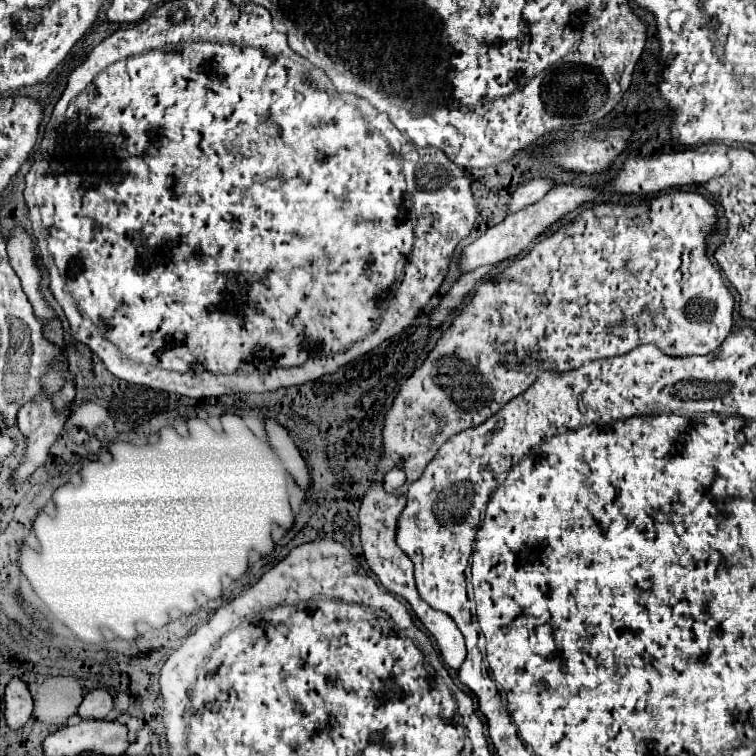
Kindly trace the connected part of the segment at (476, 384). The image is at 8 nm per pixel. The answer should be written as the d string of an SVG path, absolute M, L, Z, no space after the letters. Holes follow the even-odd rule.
M667 191L641 211L637 207L631 207L629 211L627 207L613 203L597 205L591 211L593 215L585 213L585 233L557 231L537 243L523 259L513 261L507 269L481 283L475 291L475 301L471 299L463 313L453 319L449 331L439 339L427 361L401 385L393 407L385 415L383 459L379 463L375 485L363 497L359 509L363 555L383 587L411 605L417 619L433 635L443 661L453 669L457 669L467 655L463 633L451 617L421 601L413 581L413 563L395 543L397 519L407 503L405 487L395 493L385 493L381 489L383 475L401 459L403 471L407 473L407 485L417 481L447 439L487 421L505 403L529 389L547 369L571 371L587 361L623 355L641 343L655 343L671 357L707 355L725 341L733 327L733 295L725 287L721 273L705 257L705 237L715 223L715 207L703 195ZM603 215L617 217L617 225L611 231L599 227L599 217Z

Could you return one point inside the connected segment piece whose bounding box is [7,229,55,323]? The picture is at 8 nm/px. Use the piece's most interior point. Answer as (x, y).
(22, 253)

